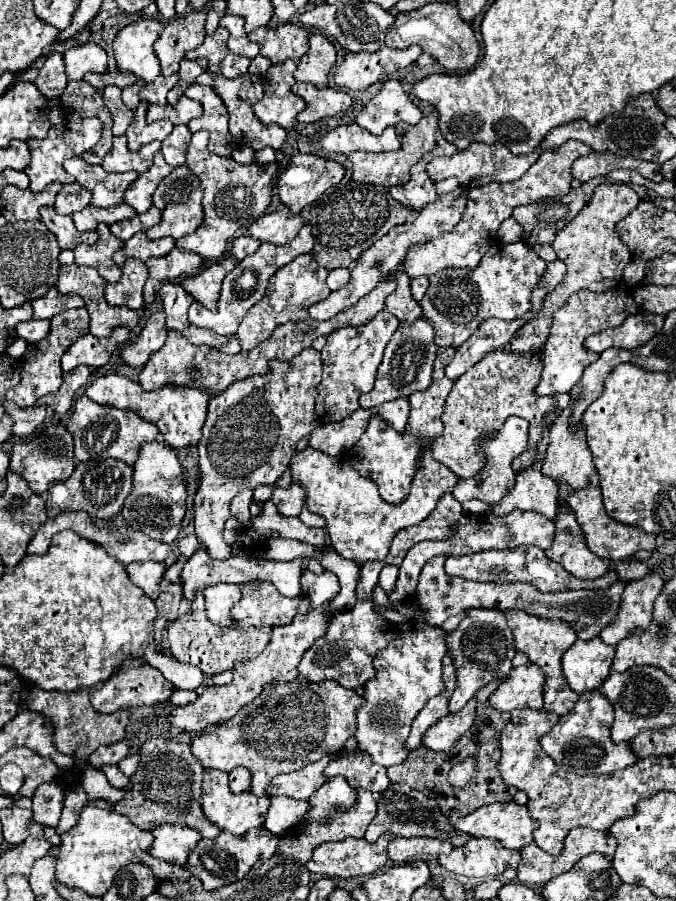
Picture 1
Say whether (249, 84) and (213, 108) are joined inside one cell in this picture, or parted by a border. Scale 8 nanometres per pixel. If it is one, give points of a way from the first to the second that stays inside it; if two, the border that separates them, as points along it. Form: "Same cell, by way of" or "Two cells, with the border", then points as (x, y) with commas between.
Two cells, with the border (195, 82), (211, 87), (224, 102), (229, 113), (229, 130), (234, 147)

